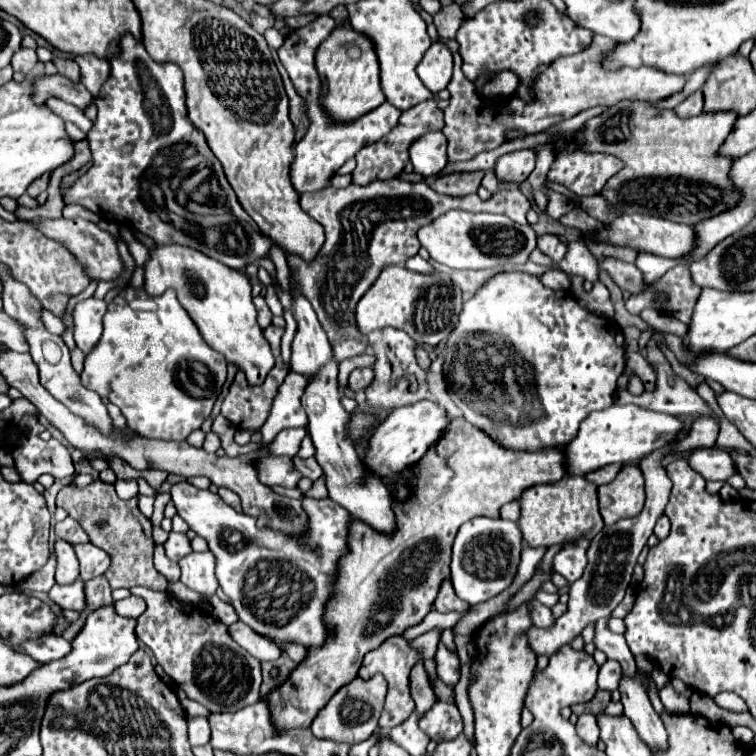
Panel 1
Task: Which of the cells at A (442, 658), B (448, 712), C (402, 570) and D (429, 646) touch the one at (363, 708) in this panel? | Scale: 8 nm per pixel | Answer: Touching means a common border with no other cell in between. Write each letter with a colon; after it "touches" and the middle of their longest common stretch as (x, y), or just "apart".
A: apart
B: apart
C: touches (329, 699)
D: apart

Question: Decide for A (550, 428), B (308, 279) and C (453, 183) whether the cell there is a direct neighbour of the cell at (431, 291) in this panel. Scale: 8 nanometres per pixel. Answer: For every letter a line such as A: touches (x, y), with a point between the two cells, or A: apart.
A: touches (455, 325)
B: touches (366, 292)
C: apart

